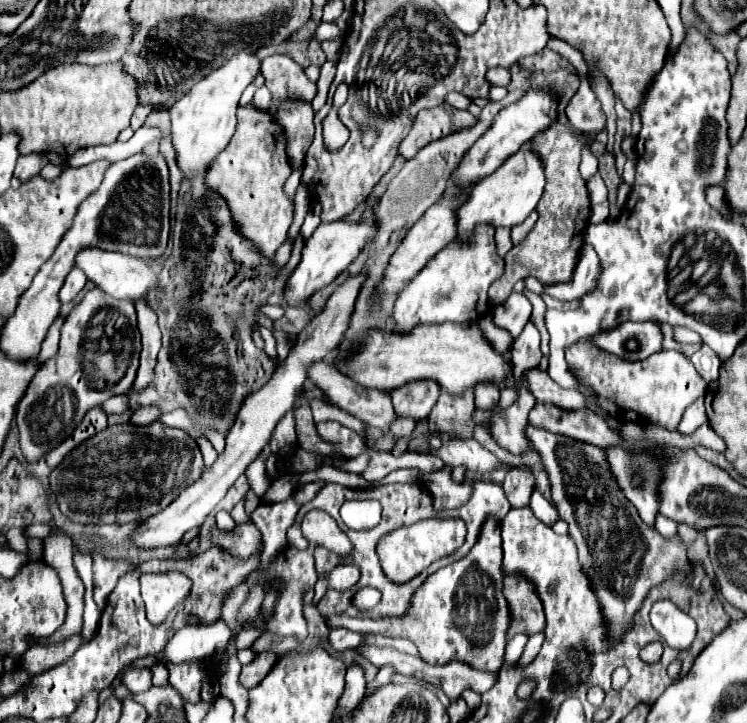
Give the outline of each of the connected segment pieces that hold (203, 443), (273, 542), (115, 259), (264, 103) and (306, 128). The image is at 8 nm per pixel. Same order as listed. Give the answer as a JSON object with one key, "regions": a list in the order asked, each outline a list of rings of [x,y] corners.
{"regions":[[[[198,438],[196,442],[198,442],[200,452],[202,452],[202,456],[204,456],[204,464],[206,464],[206,468],[210,468],[210,466],[216,462],[218,452],[216,452],[216,450],[214,450],[214,446],[212,446],[208,440],[204,440],[204,438]]],[[[294,498],[284,500],[282,504],[264,504],[252,512],[252,522],[258,526],[264,538],[262,562],[258,568],[268,568],[278,552],[286,546],[286,530],[294,524],[298,504]]],[[[82,248],[76,256],[76,266],[80,270],[84,270],[84,274],[90,280],[94,280],[100,290],[104,290],[106,294],[110,294],[114,298],[134,300],[134,298],[146,296],[148,290],[156,282],[156,270],[152,270],[144,260],[140,260],[136,256],[124,256],[122,252],[108,252],[108,250],[100,250],[100,248]]],[[[265,86],[259,87],[254,94],[253,102],[260,110],[267,111],[271,102],[269,90]]],[[[296,102],[282,106],[278,114],[278,124],[284,128],[284,136],[288,140],[288,162],[292,164],[292,170],[302,168],[304,164],[304,152],[308,150],[308,144],[312,144],[314,136],[314,110],[306,102]]]]}

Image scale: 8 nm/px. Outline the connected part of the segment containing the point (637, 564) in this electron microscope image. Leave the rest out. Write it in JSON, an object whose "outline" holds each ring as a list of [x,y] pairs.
{"outline":[[[532,424],[526,428],[526,436],[542,456],[552,486],[552,500],[556,502],[560,520],[568,522],[568,534],[578,548],[582,572],[590,580],[590,588],[596,594],[600,612],[610,628],[608,640],[614,644],[624,632],[632,630],[634,614],[638,614],[648,592],[656,584],[670,580],[676,572],[688,574],[692,570],[686,548],[678,536],[668,540],[656,532],[656,528],[646,526],[640,520],[636,508],[628,504],[626,496],[616,486],[600,448],[534,428]]]}

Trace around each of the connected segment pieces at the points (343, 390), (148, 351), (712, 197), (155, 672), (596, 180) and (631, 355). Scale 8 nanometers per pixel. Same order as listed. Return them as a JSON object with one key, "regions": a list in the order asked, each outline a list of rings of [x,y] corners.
{"regions":[[[[322,360],[322,362],[316,362],[312,368],[310,368],[310,380],[330,396],[332,404],[336,404],[338,408],[350,412],[352,416],[360,418],[362,422],[366,424],[372,424],[372,426],[378,426],[378,428],[390,428],[400,416],[396,414],[394,406],[392,406],[392,400],[390,400],[390,392],[386,390],[376,390],[376,388],[364,388],[360,384],[356,384],[354,380],[350,380],[348,376],[344,376],[342,372],[338,372],[328,360]]],[[[134,300],[138,312],[138,330],[142,334],[142,354],[140,354],[140,370],[134,382],[134,388],[142,392],[146,386],[152,384],[156,354],[160,350],[160,328],[156,322],[156,312],[150,308],[148,300]]],[[[712,186],[712,188],[708,188],[706,200],[708,200],[708,204],[714,206],[722,216],[726,216],[726,218],[730,216],[730,214],[728,214],[728,204],[726,204],[726,200],[724,200],[724,188],[722,188],[722,186]]],[[[162,664],[152,666],[152,682],[154,682],[156,686],[164,686],[164,684],[168,684],[168,668],[162,666]]],[[[596,172],[596,174],[588,180],[588,190],[590,190],[590,200],[592,200],[592,204],[606,200],[606,186],[604,186],[604,180],[602,180],[600,172]]],[[[624,322],[612,332],[600,332],[588,340],[598,348],[626,360],[644,360],[662,350],[662,330],[658,322]]]]}

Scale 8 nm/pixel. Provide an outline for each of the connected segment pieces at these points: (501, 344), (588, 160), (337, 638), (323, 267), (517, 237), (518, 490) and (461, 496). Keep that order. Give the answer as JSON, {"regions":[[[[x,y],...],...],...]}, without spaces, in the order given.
{"regions":[[[[484,316],[484,318],[480,320],[480,326],[482,326],[484,336],[488,338],[488,342],[490,342],[498,352],[504,352],[504,354],[506,354],[506,352],[512,348],[512,344],[514,344],[512,334],[510,334],[508,330],[504,330],[504,328],[494,326],[492,320],[490,320],[490,316]]],[[[588,142],[588,144],[584,146],[584,152],[582,152],[582,164],[580,164],[580,172],[582,172],[582,178],[584,178],[584,180],[588,180],[588,178],[590,178],[590,176],[596,172],[596,168],[598,168],[598,158],[592,154],[590,144],[592,144],[592,142]]],[[[334,628],[330,630],[330,644],[340,652],[346,648],[358,648],[366,644],[366,634],[360,632],[352,632],[346,628]]],[[[338,220],[330,224],[320,224],[314,234],[304,242],[302,258],[294,268],[292,276],[284,284],[284,298],[288,306],[304,304],[316,290],[326,288],[348,264],[358,256],[362,246],[374,238],[374,224],[356,224],[348,220]]],[[[532,212],[520,226],[514,226],[514,228],[512,228],[512,244],[514,244],[514,246],[520,244],[520,242],[528,236],[528,232],[534,228],[536,220],[538,220],[538,212]]],[[[512,468],[504,478],[504,494],[512,508],[522,508],[530,504],[530,496],[534,490],[534,476],[528,470]]],[[[448,466],[444,470],[424,474],[422,482],[430,490],[436,510],[448,510],[448,508],[464,506],[472,496],[470,484],[456,484],[450,480],[450,468]]]]}

